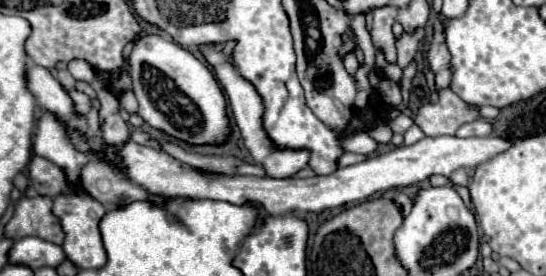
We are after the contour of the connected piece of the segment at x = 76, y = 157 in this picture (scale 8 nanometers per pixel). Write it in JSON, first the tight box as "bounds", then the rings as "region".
{"bounds":[33,111,91,187],"region":[[[43,111],[37,121],[37,131],[33,137],[33,153],[49,159],[53,165],[61,167],[67,185],[77,187],[81,169],[91,161],[91,151],[79,151],[69,139],[69,129],[51,111]]]}

